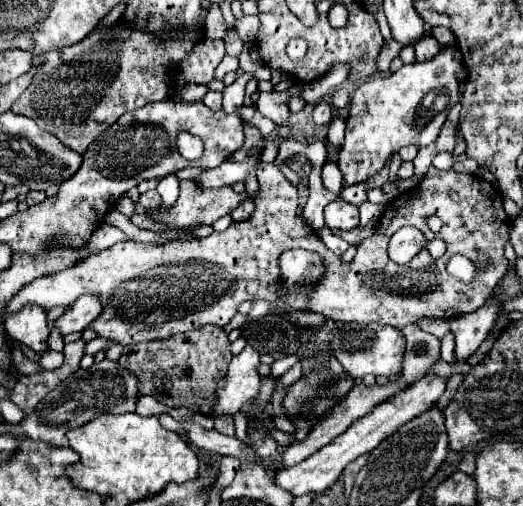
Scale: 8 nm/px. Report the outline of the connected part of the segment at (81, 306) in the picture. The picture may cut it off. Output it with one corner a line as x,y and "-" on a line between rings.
82,295
66,309
64,315
60,315
54,321
54,327
60,329
62,335
80,333
80,331
84,331
88,327
90,321
94,321
94,317
98,317
100,311
102,311
102,305
100,305
98,297

